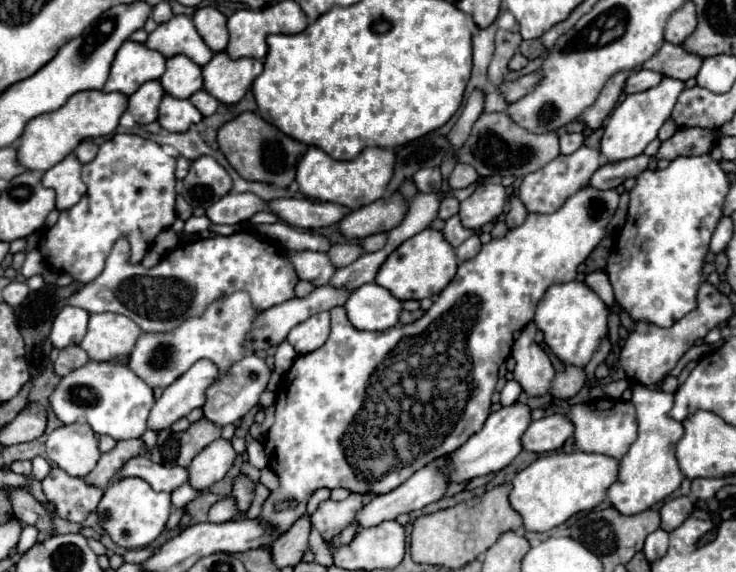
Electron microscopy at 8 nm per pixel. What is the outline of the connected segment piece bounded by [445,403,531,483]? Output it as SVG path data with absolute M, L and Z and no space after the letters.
M513 403L509 407L501 407L497 413L491 413L475 435L471 435L459 449L455 449L447 457L445 473L449 483L461 483L461 481L471 481L475 477L483 477L489 473L497 473L503 467L507 467L519 453L521 453L521 435L525 433L527 425L531 423L531 411L527 405Z

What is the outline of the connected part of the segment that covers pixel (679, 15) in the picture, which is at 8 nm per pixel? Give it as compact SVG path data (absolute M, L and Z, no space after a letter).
M687 1L681 9L677 9L665 25L665 41L681 45L681 41L685 41L685 37L689 37L689 33L693 33L697 25L697 17L695 17L695 9L693 9L693 1Z

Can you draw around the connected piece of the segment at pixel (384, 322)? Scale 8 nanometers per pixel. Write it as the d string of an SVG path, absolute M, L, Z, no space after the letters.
M367 283L351 291L343 307L347 311L347 319L359 331L383 331L395 327L401 313L401 301L375 283Z

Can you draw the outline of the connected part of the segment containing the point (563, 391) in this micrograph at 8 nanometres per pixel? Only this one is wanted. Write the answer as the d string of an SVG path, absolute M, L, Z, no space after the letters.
M567 365L563 373L555 375L553 387L551 387L551 395L559 397L559 399L569 399L569 397L577 395L583 385L585 385L585 373L583 373L583 369Z

